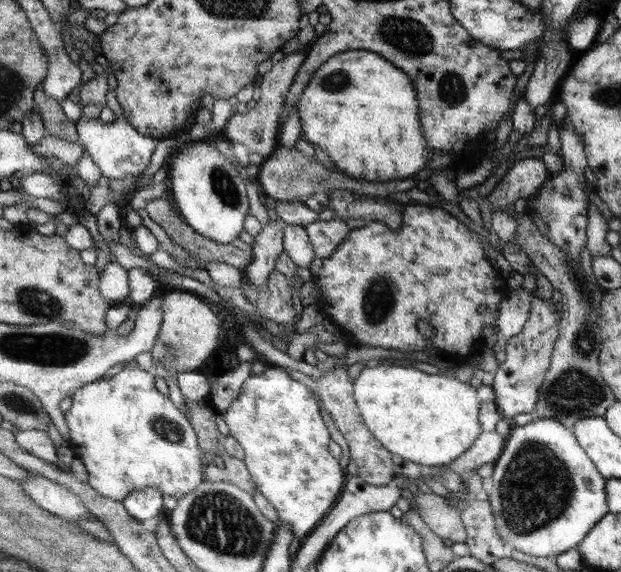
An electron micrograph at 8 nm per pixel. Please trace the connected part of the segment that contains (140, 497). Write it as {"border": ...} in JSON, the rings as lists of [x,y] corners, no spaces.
{"border":[[[150,486],[133,492],[121,503],[136,520],[148,525],[152,520],[157,519],[159,514],[165,512],[162,505],[162,499],[164,498],[162,493]]]}

